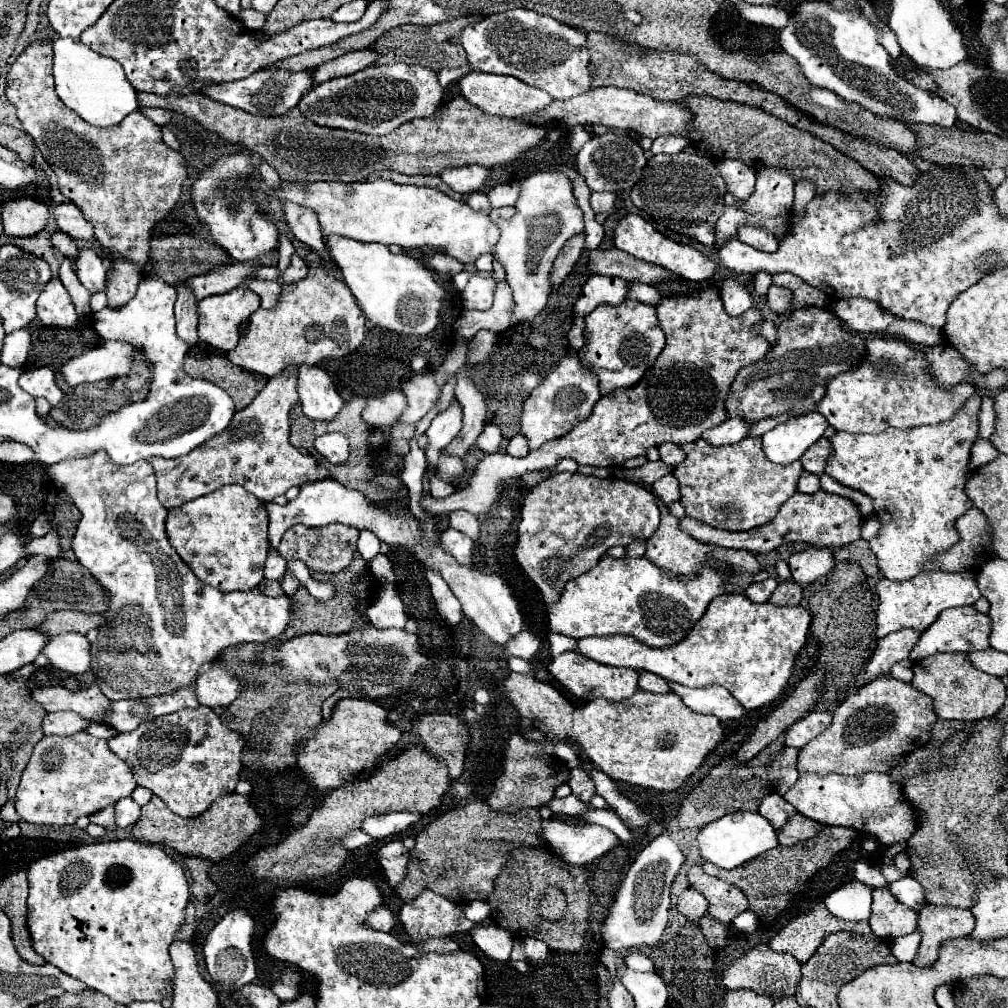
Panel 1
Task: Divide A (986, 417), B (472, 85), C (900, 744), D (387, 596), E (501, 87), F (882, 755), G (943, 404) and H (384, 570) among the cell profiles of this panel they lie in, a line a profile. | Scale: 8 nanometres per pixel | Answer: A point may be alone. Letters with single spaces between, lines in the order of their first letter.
A
B E
C F
D
G
H

